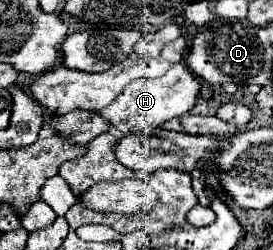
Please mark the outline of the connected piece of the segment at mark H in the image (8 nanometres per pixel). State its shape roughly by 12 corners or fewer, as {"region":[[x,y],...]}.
{"region":[[174,63],[134,79],[100,115],[140,133],[188,113],[200,81]]}

